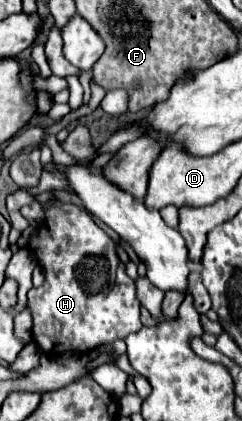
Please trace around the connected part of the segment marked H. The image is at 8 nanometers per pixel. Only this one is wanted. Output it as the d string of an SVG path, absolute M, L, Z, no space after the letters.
M53 202L45 208L45 222L39 228L39 236L29 244L29 250L35 254L45 272L45 282L39 288L29 290L27 308L33 316L33 340L43 352L69 352L69 350L93 350L97 346L109 344L117 338L127 338L133 332L141 330L139 322L139 300L135 294L135 282L127 276L125 264L115 254L115 242L83 212L79 206Z

